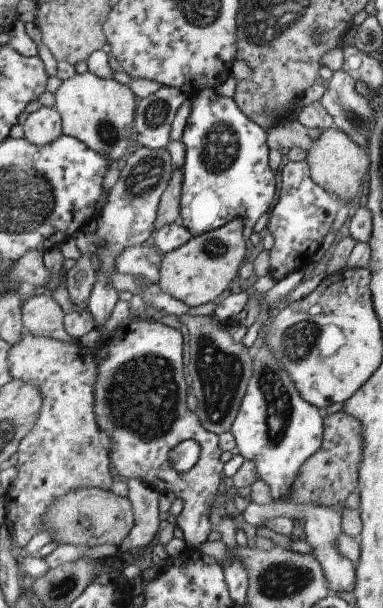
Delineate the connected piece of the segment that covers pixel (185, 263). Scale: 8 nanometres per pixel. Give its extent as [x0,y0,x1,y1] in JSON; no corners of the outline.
[156,217,245,308]

